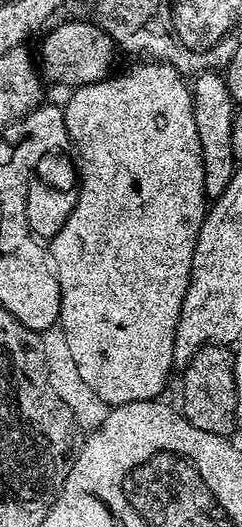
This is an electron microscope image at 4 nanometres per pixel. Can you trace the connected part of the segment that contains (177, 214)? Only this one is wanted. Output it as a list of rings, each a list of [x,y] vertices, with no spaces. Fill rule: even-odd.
[[[138,59],[135,65],[130,65],[123,71],[122,77],[111,75],[103,81],[79,85],[64,104],[66,115],[67,138],[74,140],[78,148],[76,152],[76,168],[80,178],[78,198],[74,210],[67,213],[62,224],[57,226],[52,240],[48,245],[48,253],[56,270],[58,286],[60,287],[60,330],[66,336],[66,349],[74,360],[74,369],[78,377],[99,397],[107,401],[107,406],[127,405],[133,401],[152,401],[166,385],[170,373],[174,369],[172,347],[174,346],[174,332],[180,319],[180,311],[184,303],[184,295],[188,291],[190,272],[192,271],[192,255],[196,247],[198,232],[202,221],[208,212],[208,198],[204,187],[204,163],[202,162],[202,148],[196,131],[194,118],[194,98],[189,84],[184,82],[183,74],[173,69],[165,61],[157,59]]]

